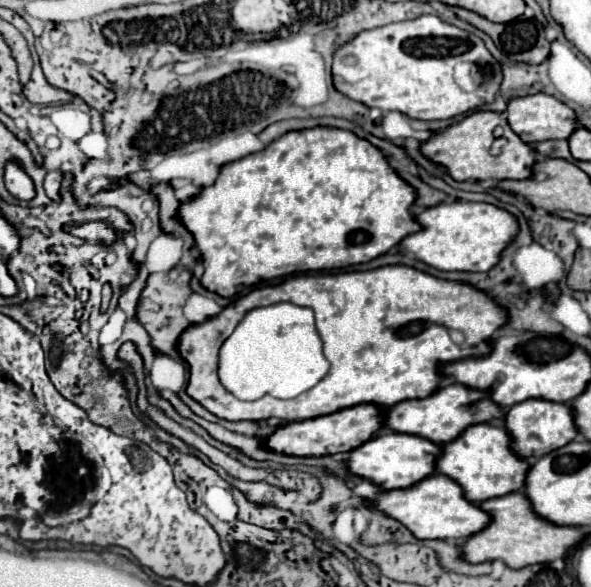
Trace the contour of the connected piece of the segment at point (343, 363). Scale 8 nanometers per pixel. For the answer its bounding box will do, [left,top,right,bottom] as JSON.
[177,265,507,421]

